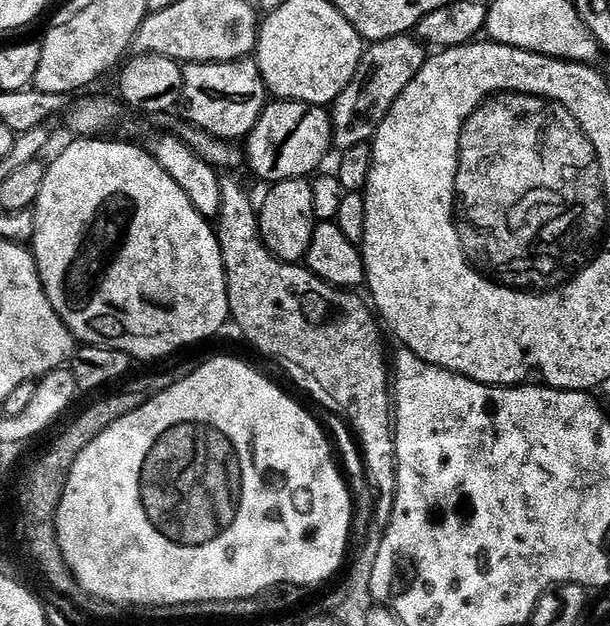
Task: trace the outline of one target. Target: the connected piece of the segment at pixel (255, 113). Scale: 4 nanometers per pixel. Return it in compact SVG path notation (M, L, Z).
M251 58L237 63L189 63L183 73L182 108L187 122L215 139L243 140L254 129L270 99L260 67Z

